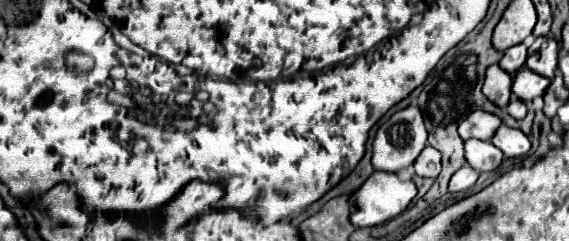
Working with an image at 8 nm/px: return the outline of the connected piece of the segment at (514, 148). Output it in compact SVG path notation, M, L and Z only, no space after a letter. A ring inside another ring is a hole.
M502 125L496 135L492 137L492 143L506 155L506 157L520 157L530 151L530 139L520 129Z

